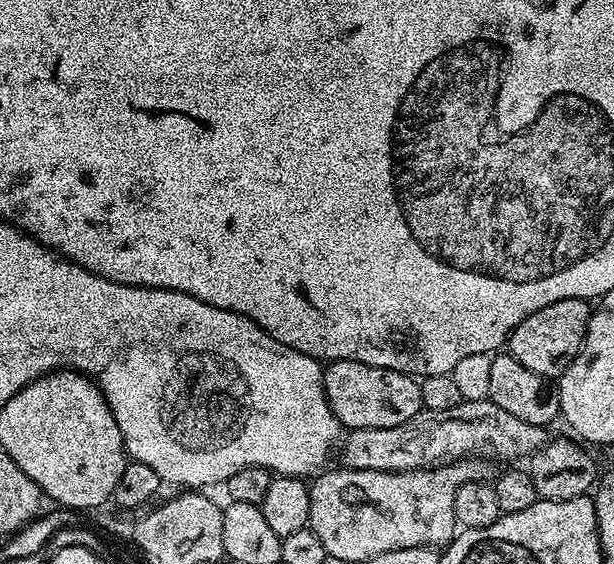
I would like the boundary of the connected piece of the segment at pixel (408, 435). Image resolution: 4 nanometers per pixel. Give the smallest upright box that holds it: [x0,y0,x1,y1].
[341,401,548,473]

